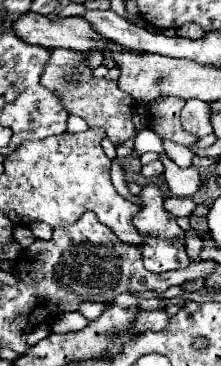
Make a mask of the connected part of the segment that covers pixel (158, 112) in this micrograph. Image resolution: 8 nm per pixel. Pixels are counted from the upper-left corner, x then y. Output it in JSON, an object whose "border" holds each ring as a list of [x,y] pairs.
{"border":[[[160,97],[150,105],[150,115],[148,115],[148,127],[160,137],[168,139],[174,143],[180,143],[184,147],[190,147],[192,143],[198,141],[192,133],[182,129],[180,123],[180,111],[186,101],[180,101],[178,97]]]}

